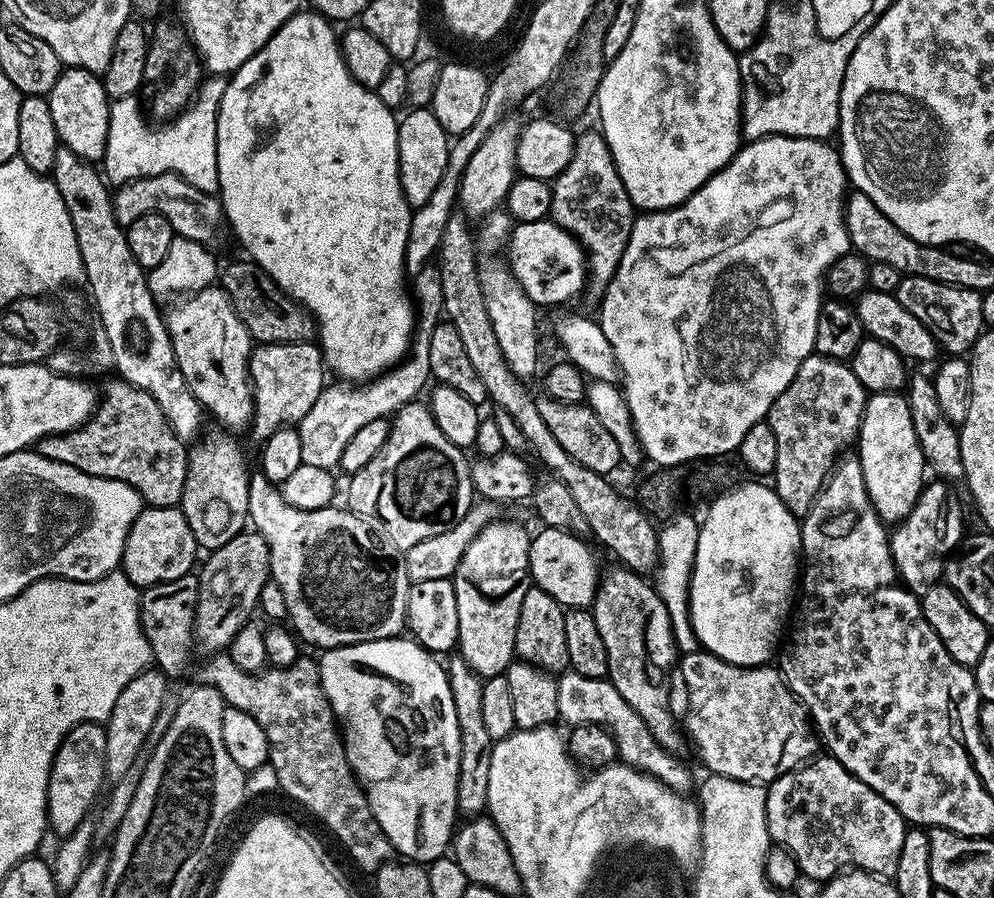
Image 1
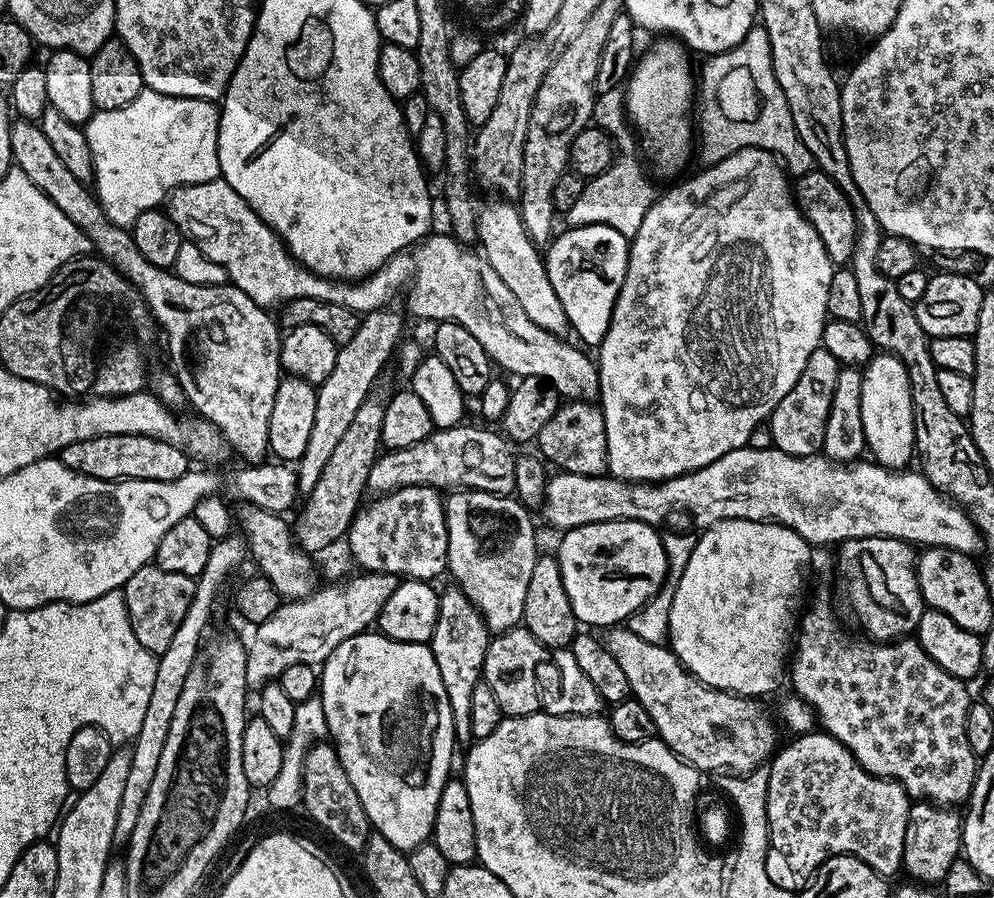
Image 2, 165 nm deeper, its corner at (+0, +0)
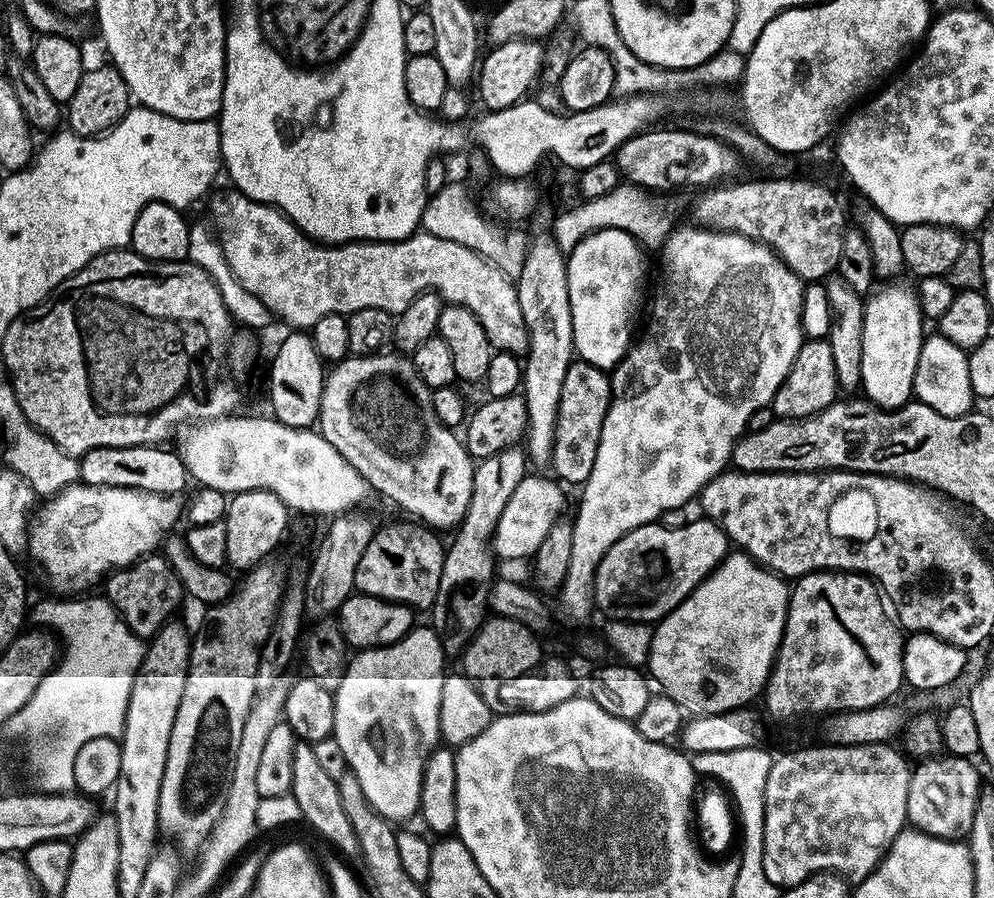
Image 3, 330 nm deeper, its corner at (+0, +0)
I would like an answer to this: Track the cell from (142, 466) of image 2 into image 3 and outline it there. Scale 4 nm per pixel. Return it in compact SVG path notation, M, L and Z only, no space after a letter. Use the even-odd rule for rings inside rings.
M126 446L125 448L95 448L79 457L78 467L80 480L86 484L102 486L103 488L137 488L143 492L153 492L159 496L174 496L183 493L183 488L190 484L186 466L182 462L179 451L168 449L168 446Z

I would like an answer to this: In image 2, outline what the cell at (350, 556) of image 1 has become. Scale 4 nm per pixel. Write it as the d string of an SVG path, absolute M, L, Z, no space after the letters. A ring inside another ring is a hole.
M13 119L10 130L10 150L12 151L12 163L74 226L78 226L81 237L93 244L95 255L107 264L112 264L134 287L140 291L144 299L147 311L158 323L164 327L164 336L168 339L168 356L172 359L170 365L176 380L182 386L189 405L197 408L199 415L209 420L213 426L224 436L229 449L241 456L241 461L249 465L261 463L269 455L268 435L270 434L270 413L274 411L274 394L278 394L278 386L282 379L280 367L280 342L281 329L277 321L268 317L269 313L260 305L255 304L246 293L238 290L230 282L223 284L195 284L194 282L182 282L176 273L167 269L154 266L142 258L138 246L134 246L131 231L127 228L119 228L110 222L108 215L104 213L103 203L92 197L89 185L85 181L74 178L66 165L58 158L58 153L50 146L46 134L42 134L39 123L31 120Z

